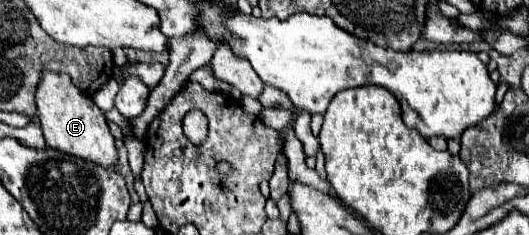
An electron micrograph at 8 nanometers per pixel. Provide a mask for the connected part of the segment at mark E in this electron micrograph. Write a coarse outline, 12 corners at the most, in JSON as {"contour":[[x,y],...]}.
{"contour":[[41,73],[37,119],[49,147],[117,161],[103,111],[67,73]]}

